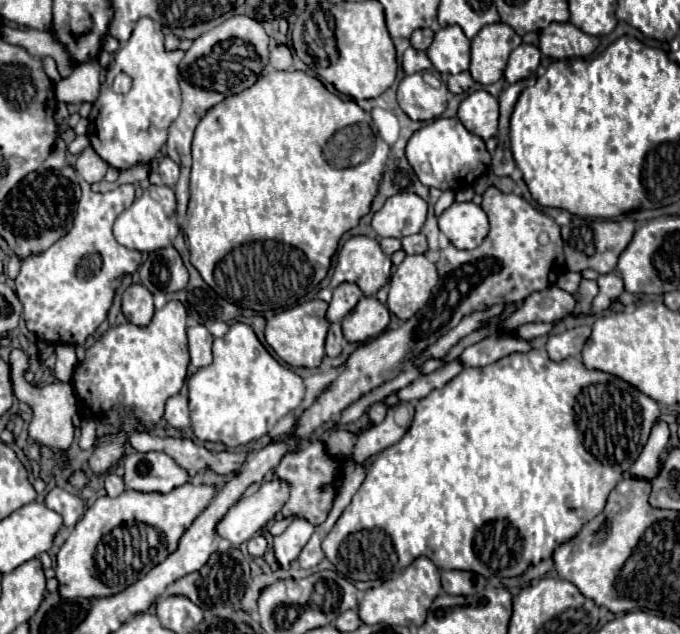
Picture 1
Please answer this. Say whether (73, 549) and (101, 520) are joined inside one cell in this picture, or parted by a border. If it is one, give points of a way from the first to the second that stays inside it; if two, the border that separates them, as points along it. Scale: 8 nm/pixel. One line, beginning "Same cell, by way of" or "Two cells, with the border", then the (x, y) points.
Same cell, by way of (89, 536)

